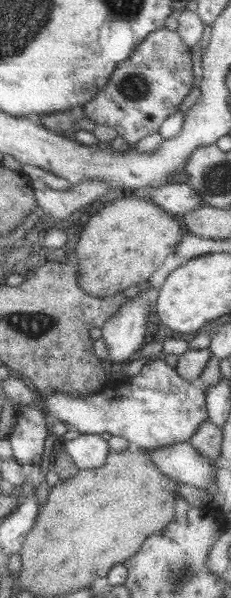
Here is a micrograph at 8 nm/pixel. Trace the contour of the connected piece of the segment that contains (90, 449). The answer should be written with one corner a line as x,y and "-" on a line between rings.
81,433
78,437
65,442
73,461
80,469
99,469
108,460
112,449
101,434

